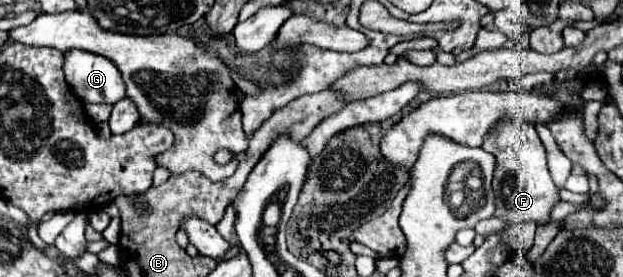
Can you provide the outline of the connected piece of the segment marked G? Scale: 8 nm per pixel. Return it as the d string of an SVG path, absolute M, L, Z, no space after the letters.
M70 50L70 54L66 54L64 74L84 102L116 104L118 98L126 94L118 68L108 58L90 52Z

